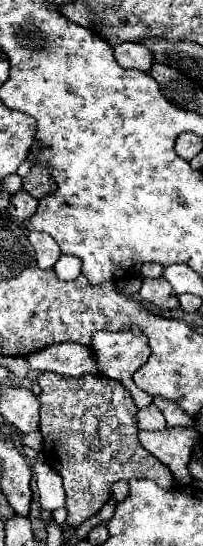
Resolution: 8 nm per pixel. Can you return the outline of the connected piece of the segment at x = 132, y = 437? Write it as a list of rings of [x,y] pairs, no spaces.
[[[43,372],[39,376],[39,402],[41,402],[41,434],[43,434],[43,456],[45,462],[61,474],[63,486],[67,492],[67,510],[69,510],[69,526],[79,526],[89,520],[93,514],[101,510],[101,506],[109,500],[109,486],[117,480],[131,478],[147,478],[155,480],[161,488],[173,486],[173,474],[165,464],[153,458],[139,444],[139,428],[137,428],[137,406],[129,390],[109,378],[85,374],[83,378],[61,376],[55,372]]]

